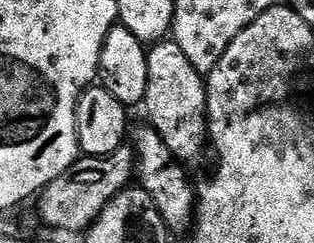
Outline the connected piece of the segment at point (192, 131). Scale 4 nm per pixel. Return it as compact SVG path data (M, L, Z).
M157 41L148 48L147 87L143 108L149 114L148 122L157 131L173 158L188 165L201 155L201 146L207 143L207 116L205 113L205 85L202 72L187 61L183 49L172 41Z

